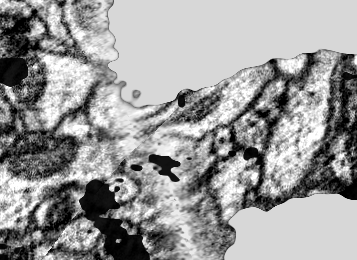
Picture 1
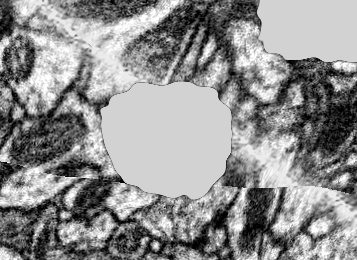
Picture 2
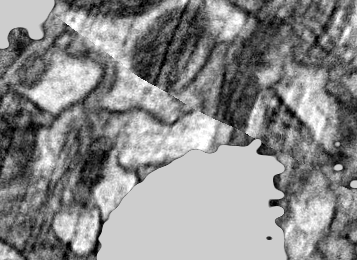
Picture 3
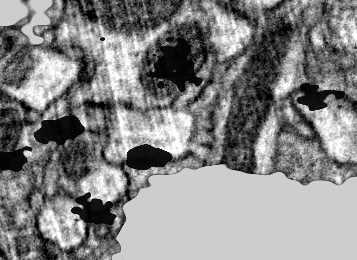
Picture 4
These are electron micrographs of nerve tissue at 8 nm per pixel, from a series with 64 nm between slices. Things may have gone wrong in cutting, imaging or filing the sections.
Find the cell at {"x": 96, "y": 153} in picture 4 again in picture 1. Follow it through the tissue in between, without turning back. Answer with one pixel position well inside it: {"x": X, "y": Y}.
{"x": 69, "y": 209}

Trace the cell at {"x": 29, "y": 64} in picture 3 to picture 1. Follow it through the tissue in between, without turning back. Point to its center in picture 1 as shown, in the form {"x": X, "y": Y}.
{"x": 43, "y": 87}

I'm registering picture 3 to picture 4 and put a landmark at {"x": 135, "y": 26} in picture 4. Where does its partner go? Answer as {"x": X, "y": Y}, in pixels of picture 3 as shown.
{"x": 121, "y": 14}

